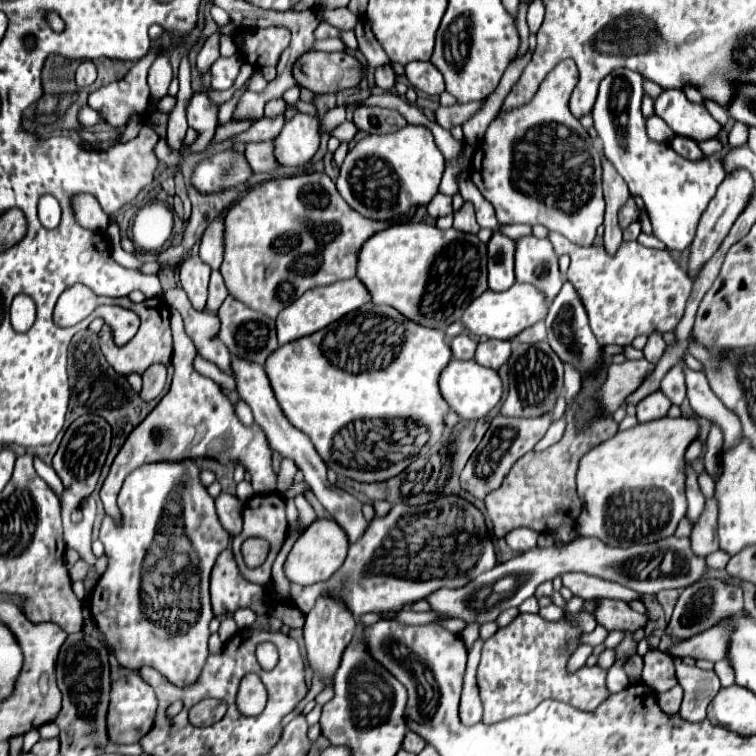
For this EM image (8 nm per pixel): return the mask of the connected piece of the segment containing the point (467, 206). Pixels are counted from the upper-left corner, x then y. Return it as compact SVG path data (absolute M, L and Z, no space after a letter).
M464 201L464 205L454 211L454 229L464 233L476 233L480 229L474 217L474 205L470 201Z

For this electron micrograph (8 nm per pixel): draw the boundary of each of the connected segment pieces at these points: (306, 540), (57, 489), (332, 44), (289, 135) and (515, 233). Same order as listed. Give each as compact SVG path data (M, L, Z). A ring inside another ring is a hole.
M316 519L294 543L284 563L284 573L292 583L300 583L300 585L312 585L318 581L326 581L340 569L340 565L346 559L346 553L348 553L346 531L334 519Z
M34 457L34 467L36 467L36 473L52 487L52 491L62 499L62 493L64 493L64 487L62 487L62 481L60 481L60 477L56 475L56 471L50 467L50 465L46 465L42 459L38 459L38 457Z
M334 37L334 39L316 41L312 49L316 49L316 51L342 51L342 49L346 49L346 45L344 45L340 39L336 39L336 37Z
M296 113L290 121L286 121L274 145L276 145L276 159L284 167L304 165L314 157L320 145L318 119L306 113Z
M500 225L498 231L510 239L518 239L520 235L530 235L532 229L530 229L530 225Z

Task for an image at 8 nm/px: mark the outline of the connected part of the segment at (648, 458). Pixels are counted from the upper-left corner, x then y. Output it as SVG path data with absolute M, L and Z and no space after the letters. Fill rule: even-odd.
M660 417L648 423L638 423L632 429L618 431L612 439L600 443L580 459L578 495L584 503L582 515L576 521L578 535L596 537L610 547L632 547L638 543L656 543L674 535L676 525L684 517L686 497L686 459L684 453L692 441L700 437L700 423L694 417Z

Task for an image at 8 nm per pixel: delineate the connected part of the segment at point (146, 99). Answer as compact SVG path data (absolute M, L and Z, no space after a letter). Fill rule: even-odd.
M150 49L120 81L114 81L98 91L90 93L88 105L98 111L110 125L124 127L132 115L146 115L150 105L150 91L146 85L146 73L158 51Z

